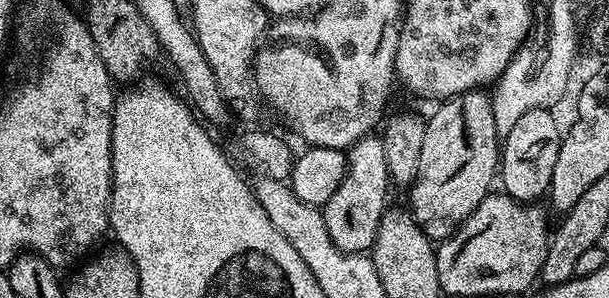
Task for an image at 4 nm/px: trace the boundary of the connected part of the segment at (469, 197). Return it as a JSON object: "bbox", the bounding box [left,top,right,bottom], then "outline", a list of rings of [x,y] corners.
{"bbox":[409,90,500,241],"outline":[[[485,90],[469,91],[454,99],[447,99],[434,116],[425,120],[424,147],[421,150],[419,172],[416,173],[413,186],[409,188],[412,216],[432,241],[445,241],[462,226],[463,221],[474,212],[476,205],[491,194],[494,174],[498,171],[498,141],[500,134],[493,117],[491,96]]]}

